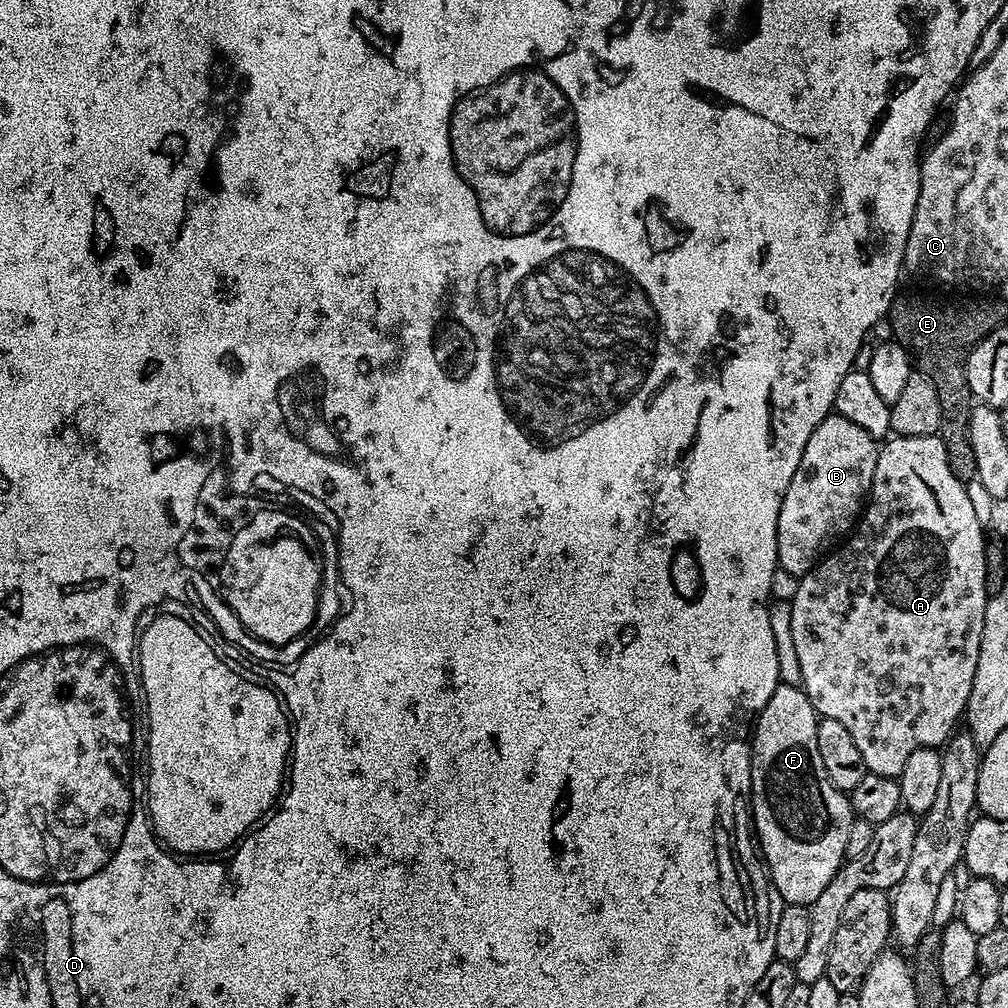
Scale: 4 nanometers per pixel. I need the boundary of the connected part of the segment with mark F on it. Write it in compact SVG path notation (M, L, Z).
M781 684L770 694L770 702L756 718L751 738L752 746L752 794L750 815L754 835L768 869L775 895L784 904L811 906L818 894L826 890L830 878L845 863L847 838L854 819L851 799L835 788L822 766L822 754L818 754L818 726L820 720L816 707L804 693L803 687Z

